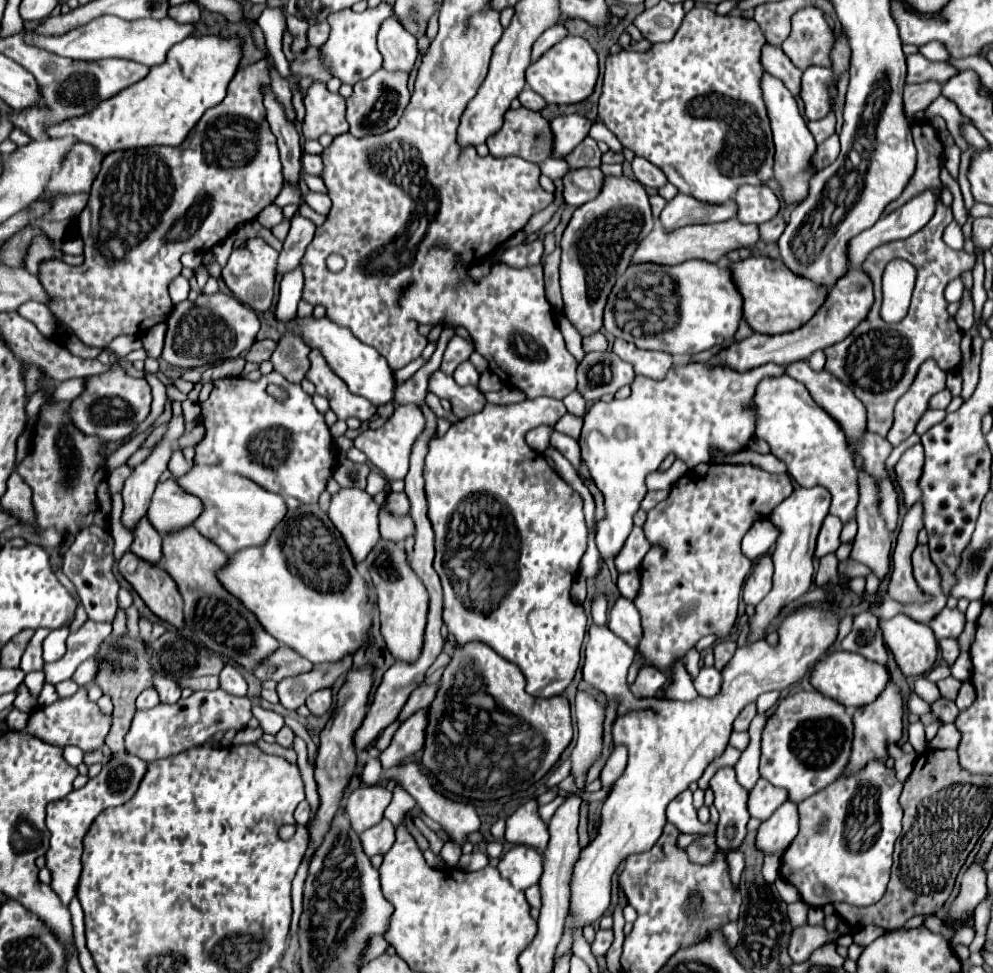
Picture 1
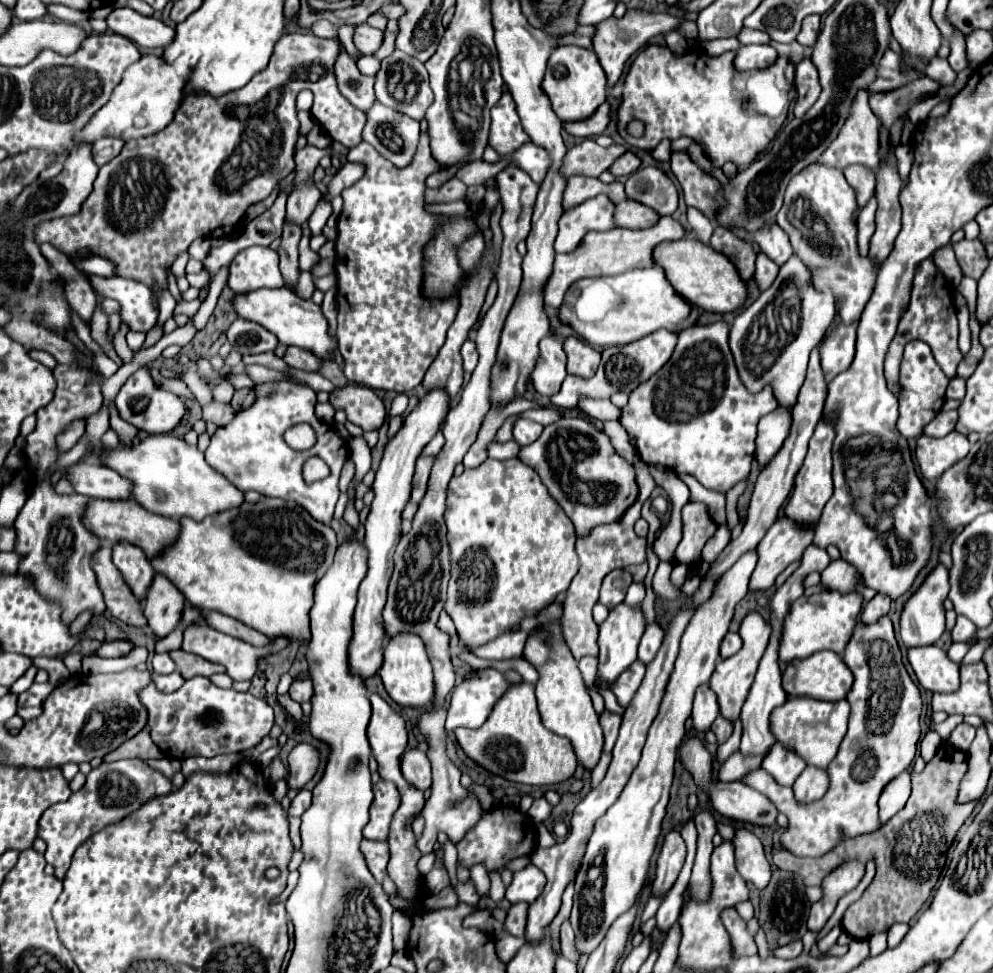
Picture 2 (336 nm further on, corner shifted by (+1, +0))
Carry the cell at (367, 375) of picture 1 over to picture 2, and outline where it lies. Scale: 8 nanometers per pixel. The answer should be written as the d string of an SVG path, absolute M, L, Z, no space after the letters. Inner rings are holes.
M264 288L236 296L234 308L238 316L242 316L244 320L252 320L270 330L280 344L298 346L316 354L320 360L326 358L330 362L336 362L336 338L330 336L330 324L324 318L320 306L314 304L312 300L304 300L288 288L276 288L276 290Z

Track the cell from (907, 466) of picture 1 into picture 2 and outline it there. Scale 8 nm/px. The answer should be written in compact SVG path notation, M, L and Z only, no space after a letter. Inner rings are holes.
M950 432L942 438L920 436L916 444L916 460L920 464L920 472L926 480L938 478L952 464L962 460L970 450L970 442L960 432Z

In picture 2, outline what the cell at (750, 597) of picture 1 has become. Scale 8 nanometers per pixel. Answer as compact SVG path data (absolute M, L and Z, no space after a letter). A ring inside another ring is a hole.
M778 518L756 548L758 564L750 578L750 592L770 590L776 576L790 562L802 558L802 552L812 544L812 536L812 530L798 528L788 518Z

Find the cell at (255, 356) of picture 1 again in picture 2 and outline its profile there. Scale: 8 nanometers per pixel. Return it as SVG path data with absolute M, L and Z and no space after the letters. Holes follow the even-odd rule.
M288 346L282 360L288 366L300 368L300 370L306 370L306 372L316 372L320 368L320 360L312 352L306 352L306 350L296 348L296 346Z

